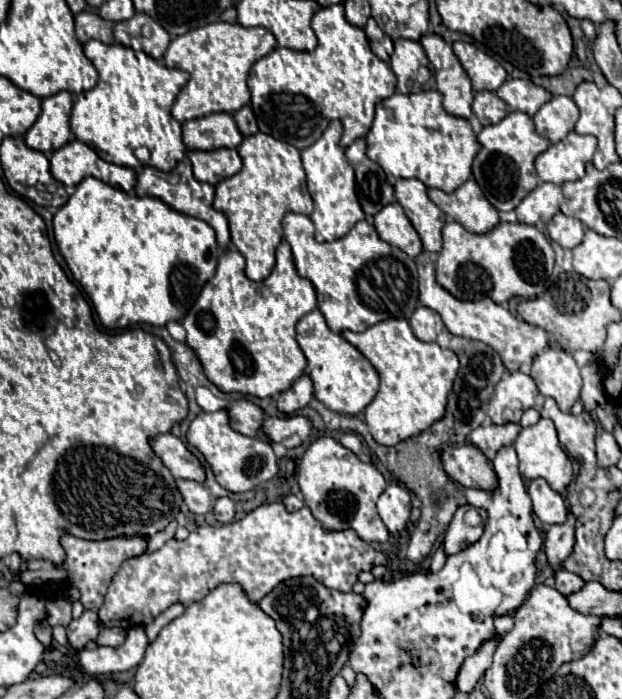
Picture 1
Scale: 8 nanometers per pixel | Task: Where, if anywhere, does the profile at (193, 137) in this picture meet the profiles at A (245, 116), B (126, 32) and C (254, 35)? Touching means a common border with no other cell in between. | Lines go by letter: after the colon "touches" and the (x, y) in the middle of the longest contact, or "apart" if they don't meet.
A: touches (236, 126)
B: apart
C: touches (208, 114)

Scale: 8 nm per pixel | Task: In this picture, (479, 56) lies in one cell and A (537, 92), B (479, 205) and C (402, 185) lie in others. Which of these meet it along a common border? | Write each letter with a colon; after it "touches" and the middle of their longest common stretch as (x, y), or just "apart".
A: touches (502, 83)
B: apart
C: apart

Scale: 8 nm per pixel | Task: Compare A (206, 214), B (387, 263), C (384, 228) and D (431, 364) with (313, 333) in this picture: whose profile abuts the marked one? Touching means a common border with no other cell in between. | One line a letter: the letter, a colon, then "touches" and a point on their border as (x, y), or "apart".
A: apart
B: touches (327, 323)
C: apart
D: touches (370, 363)

